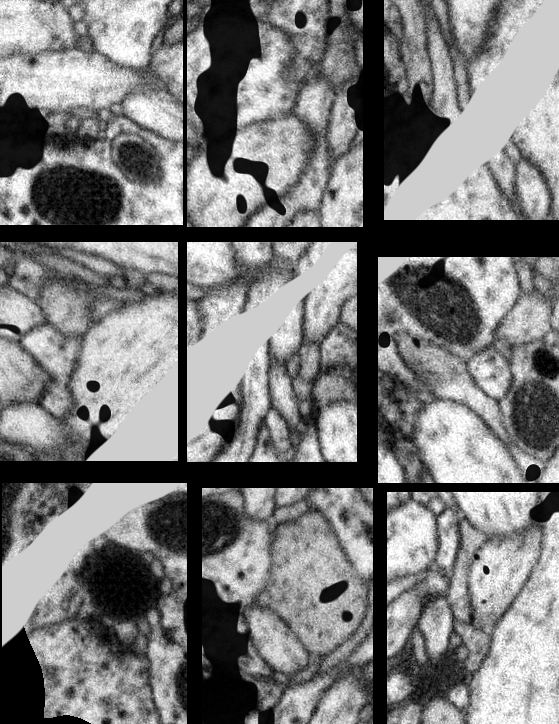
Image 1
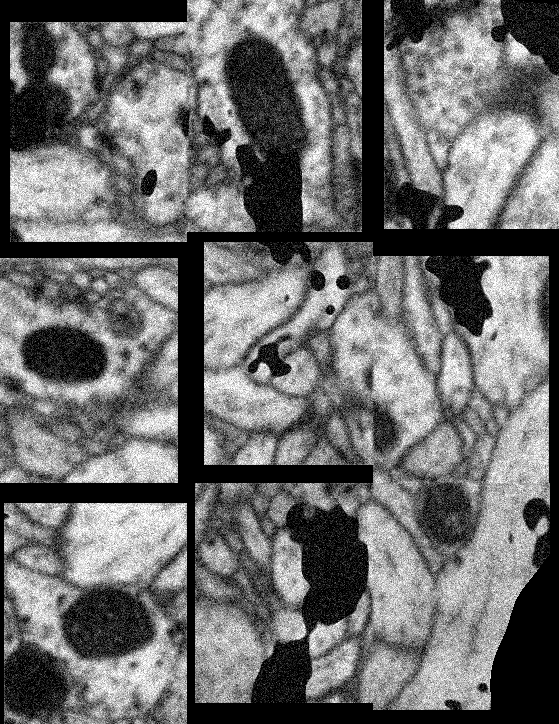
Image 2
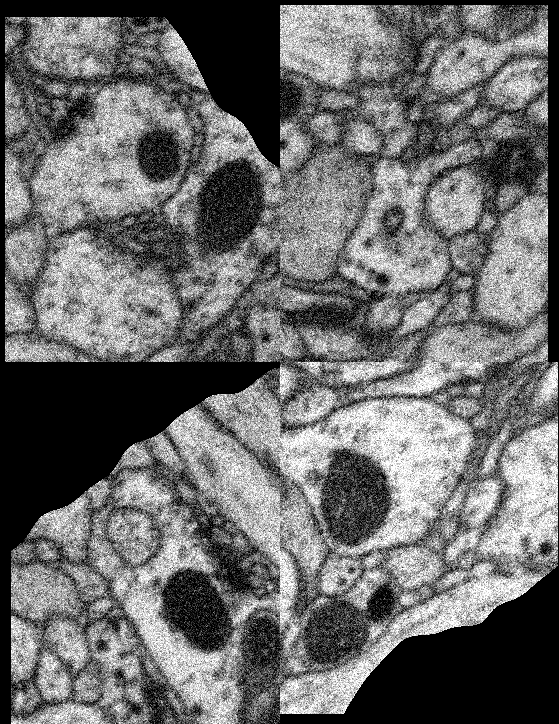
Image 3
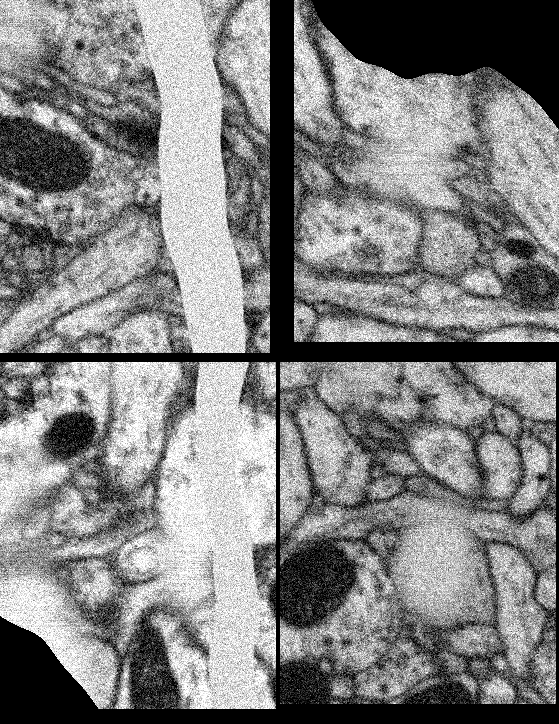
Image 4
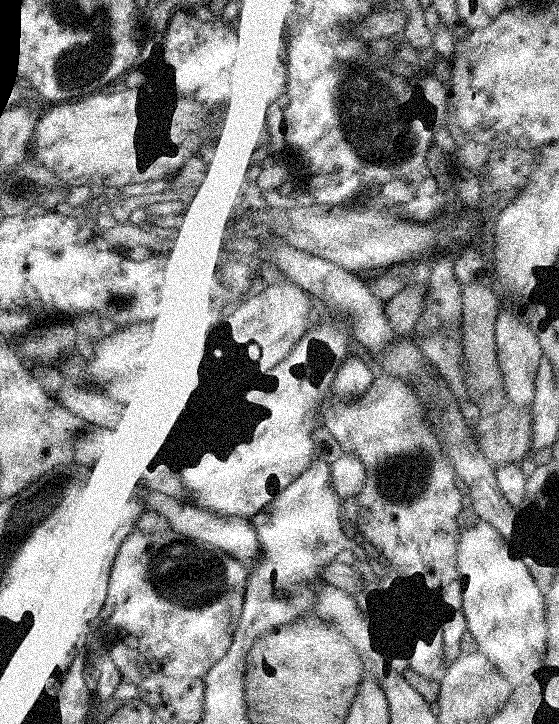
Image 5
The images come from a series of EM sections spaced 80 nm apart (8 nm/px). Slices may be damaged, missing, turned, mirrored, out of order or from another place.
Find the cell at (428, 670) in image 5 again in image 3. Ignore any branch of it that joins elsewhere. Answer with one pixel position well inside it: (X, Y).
(412, 259)

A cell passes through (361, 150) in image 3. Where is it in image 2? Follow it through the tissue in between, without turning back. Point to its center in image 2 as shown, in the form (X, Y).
(214, 553)

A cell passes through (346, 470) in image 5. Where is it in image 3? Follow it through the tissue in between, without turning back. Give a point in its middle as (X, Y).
(375, 475)

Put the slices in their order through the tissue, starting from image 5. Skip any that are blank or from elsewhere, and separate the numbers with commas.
5, 4, 2, 1, 3

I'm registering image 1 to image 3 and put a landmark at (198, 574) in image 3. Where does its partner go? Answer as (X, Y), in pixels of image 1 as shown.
(49, 170)

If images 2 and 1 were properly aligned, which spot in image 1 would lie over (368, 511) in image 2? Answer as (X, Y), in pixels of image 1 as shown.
(434, 428)

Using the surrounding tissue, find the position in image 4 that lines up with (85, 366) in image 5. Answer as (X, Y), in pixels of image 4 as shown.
(91, 504)

